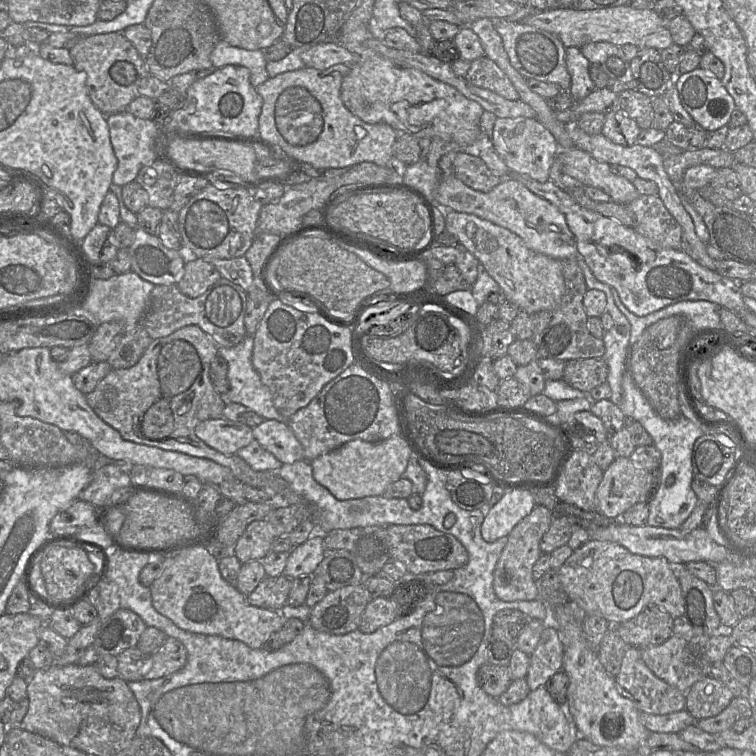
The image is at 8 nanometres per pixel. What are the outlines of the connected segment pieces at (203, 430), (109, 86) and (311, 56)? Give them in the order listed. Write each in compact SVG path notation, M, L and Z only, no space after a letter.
M223 417L198 423L195 435L206 445L224 455L234 455L254 440L251 427Z
M123 33L96 34L81 37L69 50L73 66L86 73L88 95L94 105L105 115L124 111L137 97L140 82L148 77L145 57L142 57L134 45Z
M334 40L311 45L302 52L301 59L305 67L324 70L336 64L351 67L358 62L358 55Z

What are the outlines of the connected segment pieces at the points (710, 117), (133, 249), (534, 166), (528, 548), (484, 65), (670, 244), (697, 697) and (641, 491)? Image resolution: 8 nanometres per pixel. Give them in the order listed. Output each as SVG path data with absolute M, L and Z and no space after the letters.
M703 68L676 74L674 83L684 109L707 131L728 125L736 109L721 80Z
M140 227L135 228L134 241L128 250L131 270L154 285L177 285L184 275L185 261L181 253L165 247L157 235L148 234Z
M496 118L493 127L493 145L495 151L510 172L528 175L539 182L549 179L550 167L559 151L554 136L537 118Z
M536 505L533 510L524 517L507 536L508 542L504 547L500 558L494 569L493 589L496 596L505 602L517 600L535 600L538 599L538 581L533 577L533 566L542 554L540 542L553 520L552 513L542 505Z
M483 55L471 62L464 77L469 83L488 89L507 100L518 100L519 94L498 65Z
M640 195L627 205L635 217L636 232L663 248L681 249L681 226L658 195Z
M707 675L686 692L686 710L696 719L721 713L734 698L733 692L721 681Z
M616 457L604 471L596 491L596 509L609 519L619 519L633 505L647 502L653 493L653 473L636 466L629 457Z

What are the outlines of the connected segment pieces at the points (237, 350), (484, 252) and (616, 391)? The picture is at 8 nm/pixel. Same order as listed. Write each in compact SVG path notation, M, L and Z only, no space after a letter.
M247 335L234 347L218 348L218 355L228 364L229 391L223 396L227 402L242 404L265 420L288 424L288 419L275 408L273 397L252 364L254 336Z
M445 210L445 230L478 259L497 282L505 298L520 311L536 314L553 310L561 303L565 283L560 260L529 249L515 233L473 214Z
M578 256L587 289L596 289L606 295L606 311L611 315L613 326L604 331L603 342L605 353L602 357L608 366L607 383L611 389L610 400L620 406L622 401L622 378L627 370L627 347L629 345L631 325L625 315L616 306L611 287L595 278L592 271L582 257Z

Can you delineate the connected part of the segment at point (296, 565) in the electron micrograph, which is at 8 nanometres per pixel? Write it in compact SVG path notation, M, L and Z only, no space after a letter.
M316 532L304 543L294 546L288 555L284 575L290 579L311 576L326 554L324 537L325 534Z

